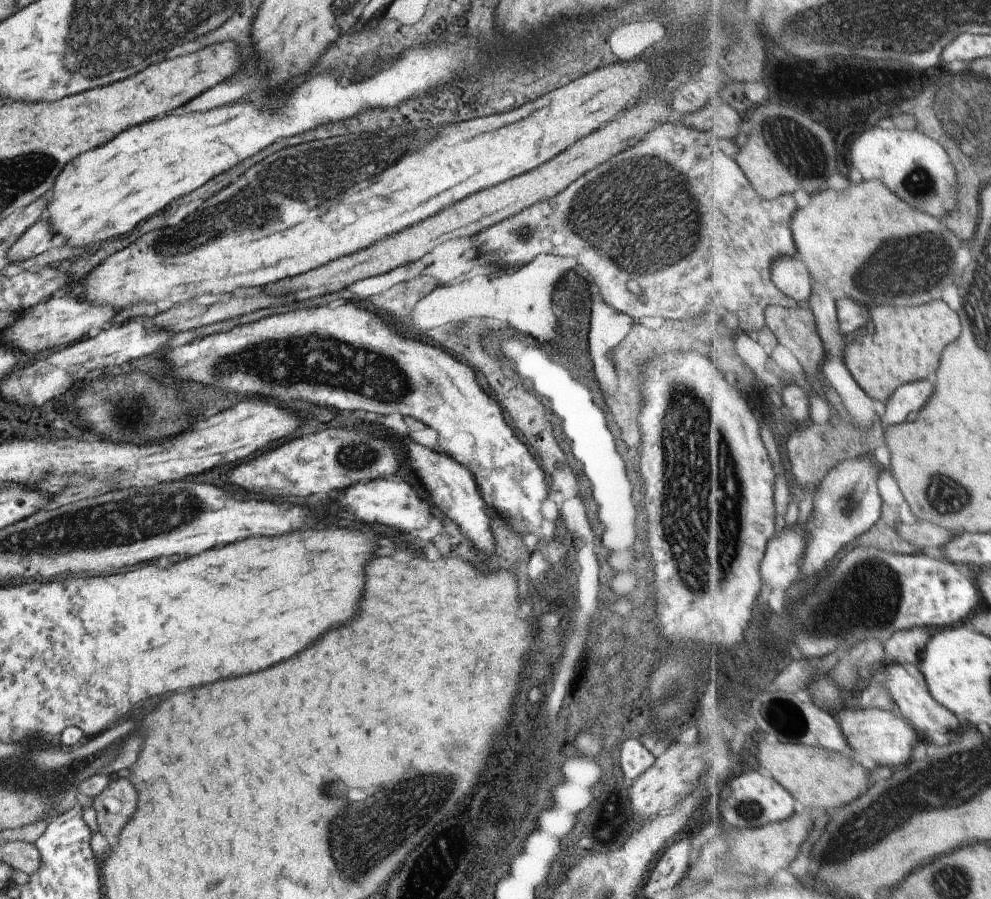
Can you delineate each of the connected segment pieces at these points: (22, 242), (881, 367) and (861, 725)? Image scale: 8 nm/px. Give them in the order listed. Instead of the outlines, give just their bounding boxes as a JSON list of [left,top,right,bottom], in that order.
[[6,216,57,262],[843,298,963,404],[835,707,924,769]]

